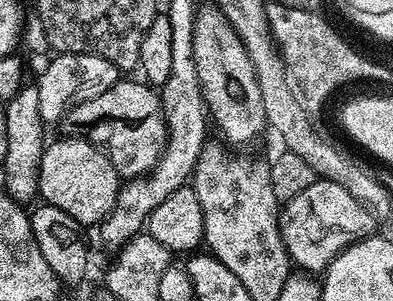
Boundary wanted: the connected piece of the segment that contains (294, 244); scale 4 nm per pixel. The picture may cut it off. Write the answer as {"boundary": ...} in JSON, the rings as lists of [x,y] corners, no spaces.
{"boundary":[[[317,178],[316,183],[310,185],[310,189],[302,189],[302,193],[298,193],[298,197],[287,200],[283,204],[280,213],[280,233],[288,258],[301,272],[323,273],[332,264],[334,257],[338,257],[338,253],[342,253],[351,243],[356,243],[373,234],[372,219],[374,220],[373,212],[354,197],[350,197],[350,193],[346,193],[346,189],[342,189],[342,185],[329,179]]]}

